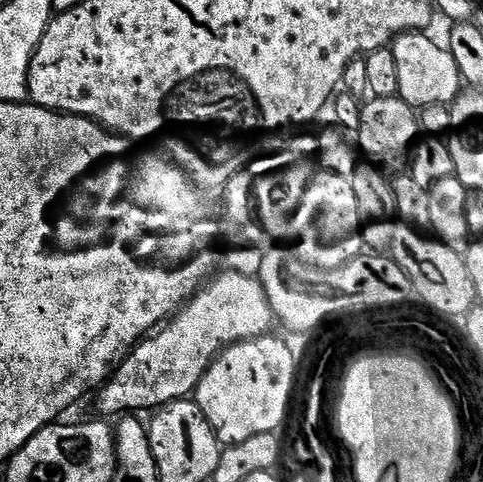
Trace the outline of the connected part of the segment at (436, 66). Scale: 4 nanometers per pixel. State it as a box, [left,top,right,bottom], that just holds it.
[389,31,465,111]

